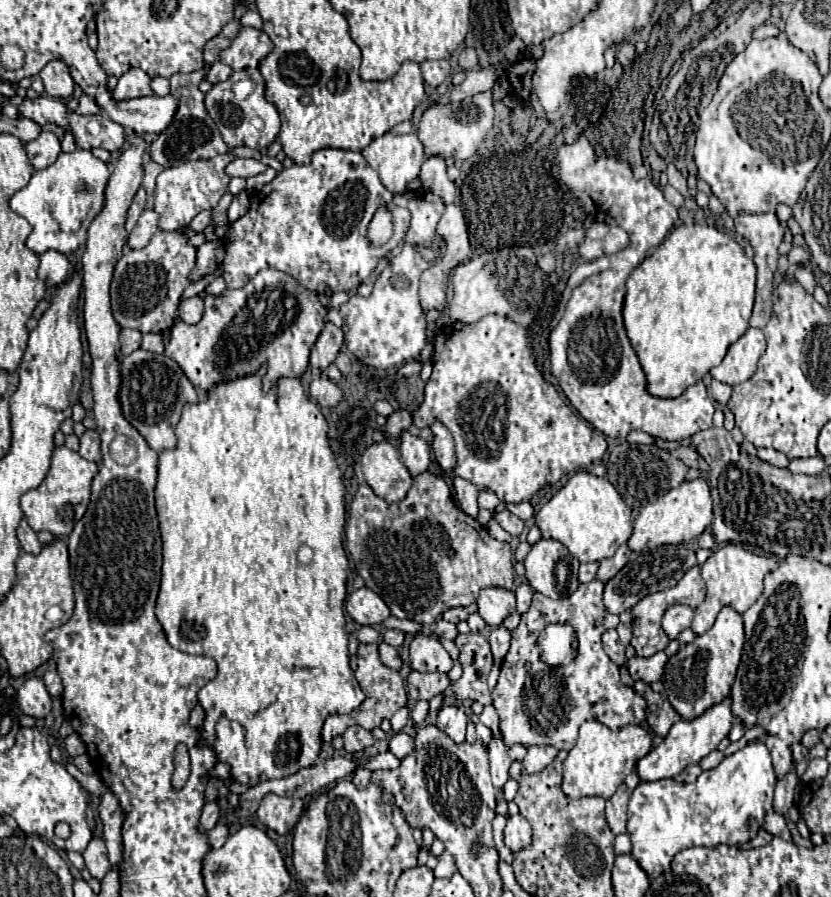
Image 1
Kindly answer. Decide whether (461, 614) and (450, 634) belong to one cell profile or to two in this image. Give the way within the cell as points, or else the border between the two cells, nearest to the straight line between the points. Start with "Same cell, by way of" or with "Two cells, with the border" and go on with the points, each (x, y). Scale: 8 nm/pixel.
Two cells, with the border (441, 618), (444, 619), (444, 621), (449, 621), (450, 623), (456, 624)

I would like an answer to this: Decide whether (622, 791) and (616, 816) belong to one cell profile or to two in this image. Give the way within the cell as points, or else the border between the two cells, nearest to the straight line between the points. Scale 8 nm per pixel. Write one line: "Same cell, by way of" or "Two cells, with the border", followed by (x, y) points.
Same cell, by way of (617, 804)

